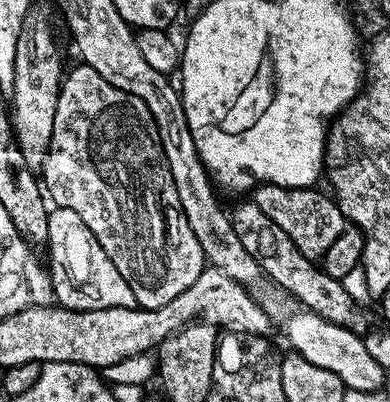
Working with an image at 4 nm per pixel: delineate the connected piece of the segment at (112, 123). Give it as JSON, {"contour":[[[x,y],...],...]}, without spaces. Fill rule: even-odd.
{"contour":[[[76,65],[59,86],[53,135],[41,166],[42,188],[58,208],[75,212],[81,223],[93,231],[105,255],[109,255],[118,280],[123,280],[135,296],[133,301],[138,308],[163,307],[197,282],[205,268],[201,243],[197,243],[197,235],[193,235],[189,219],[185,219],[185,211],[181,211],[181,199],[177,199],[173,175],[169,175],[169,163],[165,163],[161,151],[159,132],[145,103],[113,87],[113,83],[105,83],[93,67]]]}

